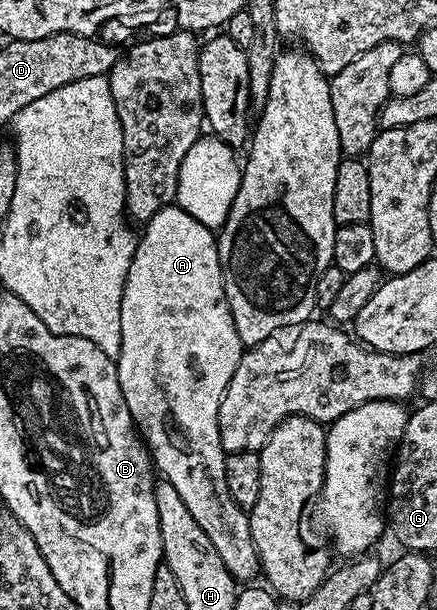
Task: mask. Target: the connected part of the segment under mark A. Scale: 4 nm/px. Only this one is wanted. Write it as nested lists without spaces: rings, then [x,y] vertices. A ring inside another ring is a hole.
[[[175,204],[163,206],[152,219],[143,223],[142,230],[144,230],[144,235],[142,233],[139,235],[136,255],[132,257],[130,272],[126,276],[126,284],[122,292],[122,308],[120,309],[122,340],[120,341],[119,355],[115,359],[118,384],[122,384],[122,396],[126,400],[126,408],[130,408],[130,416],[147,445],[148,453],[152,455],[152,461],[159,477],[163,481],[174,484],[174,489],[177,490],[179,498],[186,503],[190,516],[194,516],[198,528],[202,528],[202,532],[206,532],[210,544],[214,544],[214,549],[218,551],[218,557],[222,559],[222,564],[226,564],[232,577],[236,579],[237,583],[248,584],[255,579],[252,578],[255,574],[257,577],[260,570],[260,557],[256,555],[256,549],[250,536],[249,511],[243,510],[234,500],[234,496],[230,496],[230,488],[226,480],[226,464],[224,463],[226,452],[220,447],[220,433],[218,432],[220,398],[226,392],[226,384],[230,384],[230,376],[234,376],[234,368],[244,354],[246,347],[234,328],[234,316],[230,312],[230,304],[226,300],[224,273],[216,247],[218,238],[214,231],[206,228],[206,224],[198,224],[198,220],[194,220],[194,216],[190,216],[190,212],[186,212]]]

